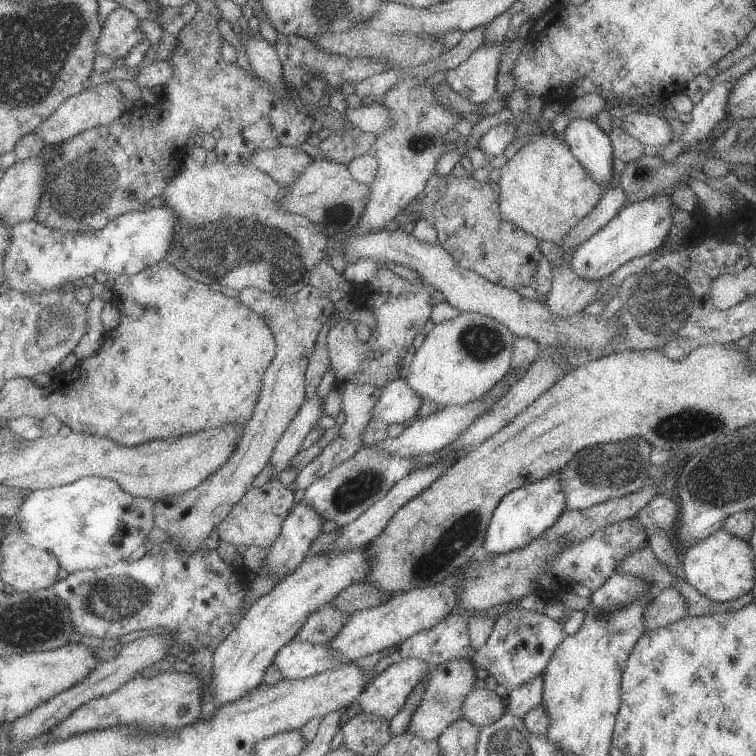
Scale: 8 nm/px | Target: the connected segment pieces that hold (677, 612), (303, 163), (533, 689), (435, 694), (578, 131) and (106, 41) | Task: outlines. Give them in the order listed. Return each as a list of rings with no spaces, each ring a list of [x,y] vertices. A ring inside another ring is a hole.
[[[671,585],[664,590],[656,589],[653,601],[645,610],[647,632],[672,624],[688,616],[688,605],[684,596]]]
[[[283,146],[254,153],[249,164],[289,187],[313,161],[303,149]]]
[[[544,673],[537,674],[532,680],[512,688],[507,696],[508,714],[522,717],[543,702]]]
[[[455,658],[440,664],[432,674],[417,711],[412,715],[409,730],[422,740],[437,739],[445,728],[463,718],[463,702],[474,690],[476,671],[471,659]]]
[[[572,118],[565,128],[564,142],[595,181],[604,188],[613,184],[612,143],[596,120]]]
[[[118,7],[103,23],[97,40],[97,54],[105,54],[113,59],[125,58],[146,34],[140,30],[140,19],[127,8]]]

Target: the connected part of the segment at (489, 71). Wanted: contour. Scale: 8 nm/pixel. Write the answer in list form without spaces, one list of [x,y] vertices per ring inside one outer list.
[[[483,43],[456,69],[450,69],[446,83],[468,102],[480,105],[490,98],[498,99],[496,76],[504,43]]]

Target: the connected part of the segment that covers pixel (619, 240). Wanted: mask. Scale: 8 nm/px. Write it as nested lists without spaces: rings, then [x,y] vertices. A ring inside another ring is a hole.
[[[664,192],[659,197],[627,205],[608,222],[602,230],[584,241],[572,256],[571,267],[576,274],[585,279],[602,280],[611,276],[620,266],[632,258],[644,256],[661,249],[668,240],[672,214],[677,207],[672,203],[671,192]]]

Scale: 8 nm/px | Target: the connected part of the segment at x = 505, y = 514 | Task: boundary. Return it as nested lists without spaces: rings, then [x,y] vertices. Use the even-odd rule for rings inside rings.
[[[556,471],[506,494],[493,512],[483,548],[494,555],[506,554],[528,546],[534,538],[550,528],[567,508],[561,477],[562,473]]]

